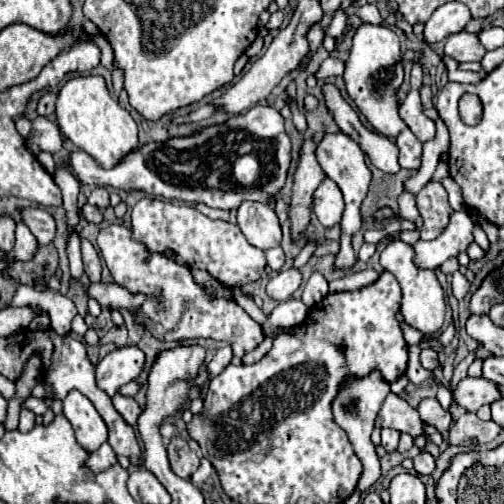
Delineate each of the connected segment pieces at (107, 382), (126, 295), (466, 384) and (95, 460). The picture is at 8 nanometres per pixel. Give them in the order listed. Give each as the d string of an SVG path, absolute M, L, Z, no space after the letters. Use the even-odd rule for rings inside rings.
M123 346L109 352L95 364L95 380L101 390L115 396L119 386L137 378L145 362L145 354L137 346Z
M97 282L97 284L91 284L89 286L89 296L93 296L101 306L109 306L109 308L125 308L133 314L139 312L139 308L143 306L145 302L145 294L143 292L129 292L127 288L119 286L117 282L113 284L103 284L103 282Z
M465 378L455 388L455 400L469 412L477 412L481 406L493 404L499 398L499 386L485 378Z
M103 444L99 450L89 454L89 468L93 468L93 472L101 472L101 470L113 466L115 462L117 462L117 456L109 448L109 444Z

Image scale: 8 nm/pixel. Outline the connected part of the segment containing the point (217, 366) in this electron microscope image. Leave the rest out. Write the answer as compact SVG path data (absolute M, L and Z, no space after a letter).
M223 346L221 350L217 350L215 358L209 362L209 374L211 374L211 376L217 376L227 364L231 364L231 360L233 360L233 350L231 350L231 346Z

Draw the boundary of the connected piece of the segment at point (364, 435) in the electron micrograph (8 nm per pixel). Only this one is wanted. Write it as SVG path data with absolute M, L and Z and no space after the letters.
M373 372L373 376L367 376L365 380L349 380L349 384L345 384L345 388L341 388L341 392L337 394L337 400L333 400L335 422L347 432L355 454L363 462L363 474L361 474L359 484L357 484L359 492L367 492L381 476L379 456L375 452L375 444L371 442L371 432L375 428L375 418L377 418L389 392L391 392L389 384L385 380L381 380L381 376L377 376L377 372Z

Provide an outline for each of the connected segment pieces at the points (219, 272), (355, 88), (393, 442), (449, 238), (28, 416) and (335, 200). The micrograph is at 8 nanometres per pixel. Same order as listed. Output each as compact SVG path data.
M143 198L131 212L133 240L143 244L149 254L171 252L171 258L191 270L207 270L227 288L257 280L265 270L265 252L247 242L241 228L223 220L209 220L197 208L155 198Z
M367 22L357 28L343 78L349 96L355 100L359 112L367 118L371 128L375 128L379 134L389 138L397 136L405 128L405 122L401 122L397 114L399 104L395 100L395 92L403 82L403 64L401 64L399 38L391 28L373 26Z
M383 428L381 430L381 446L387 452L395 452L397 444L399 444L399 432L397 430L391 430L391 428Z
M465 210L453 212L449 226L445 232L429 242L419 240L415 248L415 264L419 268L435 268L443 264L447 258L457 256L459 252L465 252L465 248L473 242L473 222Z
M21 410L21 418L19 418L19 432L29 432L35 428L35 414L31 410Z
M325 178L319 188L313 194L313 210L319 218L319 222L325 228L333 228L335 224L341 222L343 216L343 194L339 186L331 180Z

